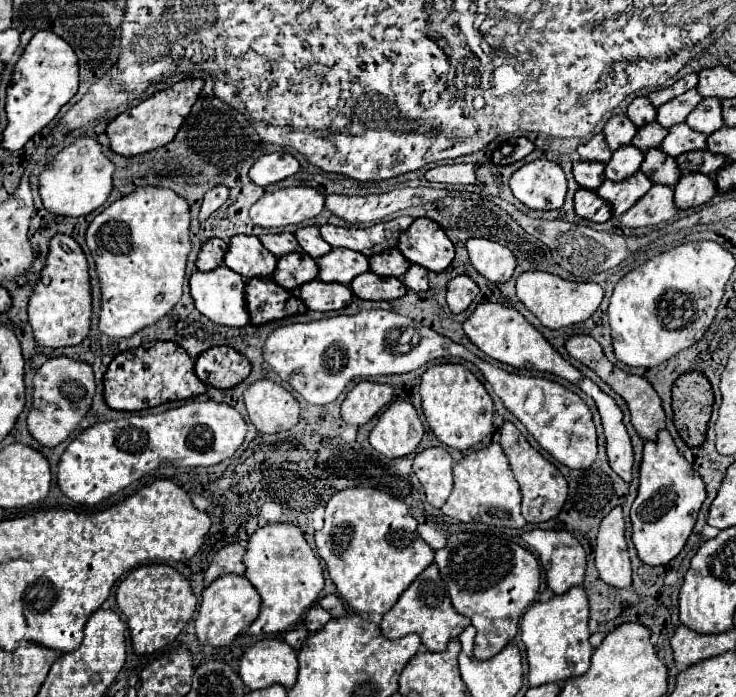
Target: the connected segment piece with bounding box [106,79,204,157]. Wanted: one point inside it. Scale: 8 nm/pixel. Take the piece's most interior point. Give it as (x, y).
(154, 123)

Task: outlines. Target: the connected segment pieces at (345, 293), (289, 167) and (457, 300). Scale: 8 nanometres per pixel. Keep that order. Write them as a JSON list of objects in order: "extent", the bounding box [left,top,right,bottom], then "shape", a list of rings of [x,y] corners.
[{"extent":[300,279,352,311],"shape":[[[314,279],[300,287],[300,299],[312,311],[338,311],[350,305],[352,291],[340,283],[324,283]]]},{"extent":[250,153,300,187],"shape":[[[270,153],[270,155],[260,157],[252,165],[250,179],[256,185],[266,187],[266,185],[278,183],[278,181],[298,173],[298,169],[300,169],[300,163],[290,153]]]},{"extent":[446,275,478,313],"shape":[[[460,275],[460,277],[454,277],[452,281],[448,281],[448,293],[446,293],[446,301],[448,301],[448,307],[452,313],[462,313],[470,307],[470,303],[474,301],[474,297],[478,295],[478,285],[466,277],[466,275]]]}]

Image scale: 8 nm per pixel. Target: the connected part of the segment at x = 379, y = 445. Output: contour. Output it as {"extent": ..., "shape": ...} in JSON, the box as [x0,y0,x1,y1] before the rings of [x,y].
{"extent":[370,403,424,457],"shape":[[[392,403],[380,417],[376,427],[370,431],[370,445],[390,457],[406,457],[416,451],[424,435],[422,421],[412,403]]]}

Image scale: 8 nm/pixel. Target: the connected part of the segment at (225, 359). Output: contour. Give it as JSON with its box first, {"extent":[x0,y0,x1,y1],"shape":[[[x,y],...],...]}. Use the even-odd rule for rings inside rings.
{"extent":[194,347,252,389],"shape":[[[212,347],[198,357],[194,371],[202,383],[216,389],[230,389],[248,377],[252,365],[232,347]]]}

